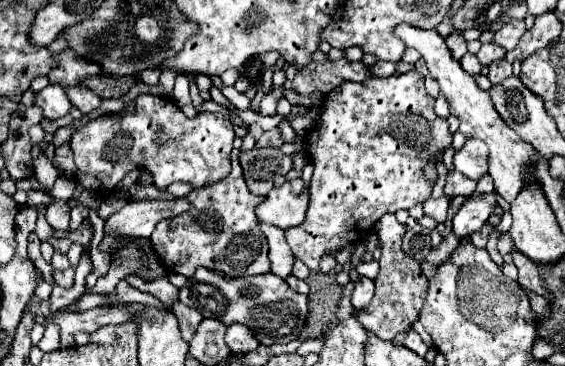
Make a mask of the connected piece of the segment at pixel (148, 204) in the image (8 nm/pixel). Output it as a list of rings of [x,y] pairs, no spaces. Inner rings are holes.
[[[187,197],[173,201],[129,201],[123,209],[105,221],[107,231],[117,231],[125,237],[149,237],[155,225],[163,219],[185,213],[191,207]]]

